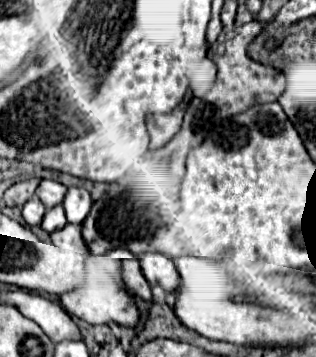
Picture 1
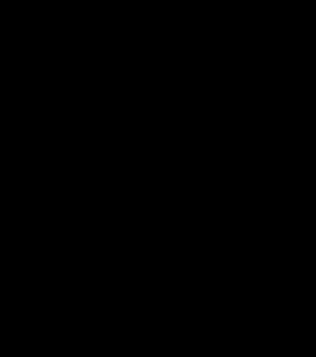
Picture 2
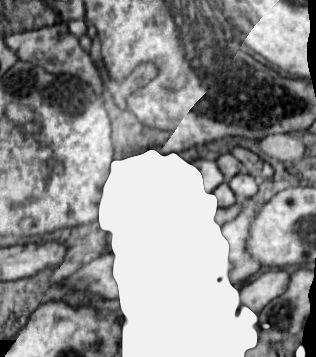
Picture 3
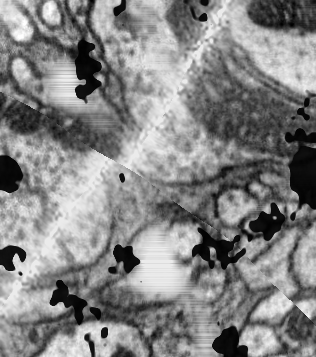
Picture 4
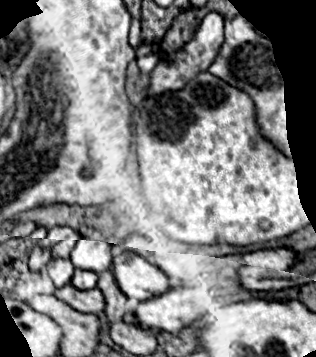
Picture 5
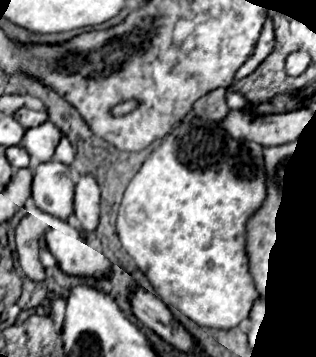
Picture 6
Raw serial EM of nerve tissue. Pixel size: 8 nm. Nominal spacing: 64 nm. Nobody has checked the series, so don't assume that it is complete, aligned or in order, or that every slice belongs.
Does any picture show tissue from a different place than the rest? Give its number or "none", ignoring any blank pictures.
none

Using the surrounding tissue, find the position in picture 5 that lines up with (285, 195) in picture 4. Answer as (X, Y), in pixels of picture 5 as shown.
(45, 264)

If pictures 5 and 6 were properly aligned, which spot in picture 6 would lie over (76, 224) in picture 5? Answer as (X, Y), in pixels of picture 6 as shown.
(68, 141)

